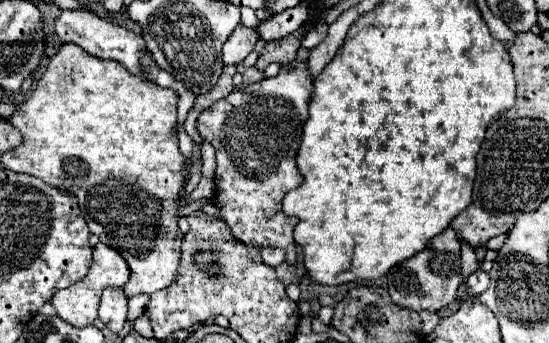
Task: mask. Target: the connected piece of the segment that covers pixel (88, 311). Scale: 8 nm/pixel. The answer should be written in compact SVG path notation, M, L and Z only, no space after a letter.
M99 242L93 248L93 264L91 264L91 270L87 272L87 276L83 276L83 280L71 284L69 288L55 292L55 296L51 298L51 306L65 322L69 322L73 326L89 326L97 318L101 290L107 286L125 286L127 280L129 280L129 266L123 260L123 256L115 248L109 248Z

